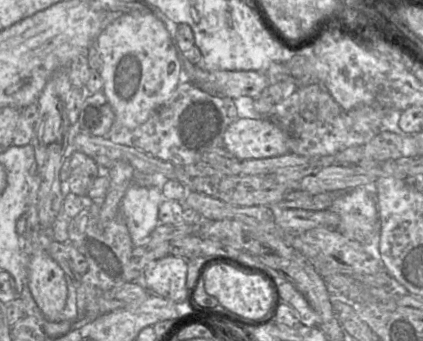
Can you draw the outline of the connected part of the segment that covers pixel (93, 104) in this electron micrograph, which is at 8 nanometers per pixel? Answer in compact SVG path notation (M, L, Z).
M103 91L88 94L79 114L80 132L107 136L115 121L115 112Z

